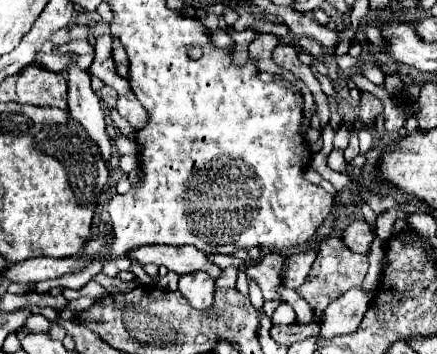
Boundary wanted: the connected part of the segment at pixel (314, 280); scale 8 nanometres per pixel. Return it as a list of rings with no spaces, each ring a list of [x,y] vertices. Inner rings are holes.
[[[329,237],[319,245],[319,253],[317,259],[311,267],[311,273],[307,277],[307,281],[297,289],[297,293],[311,305],[313,309],[313,317],[315,321],[319,321],[319,315],[325,311],[325,307],[335,301],[337,297],[341,297],[347,289],[351,287],[359,287],[363,283],[363,277],[369,269],[369,261],[365,253],[355,253],[351,251],[341,237]]]

